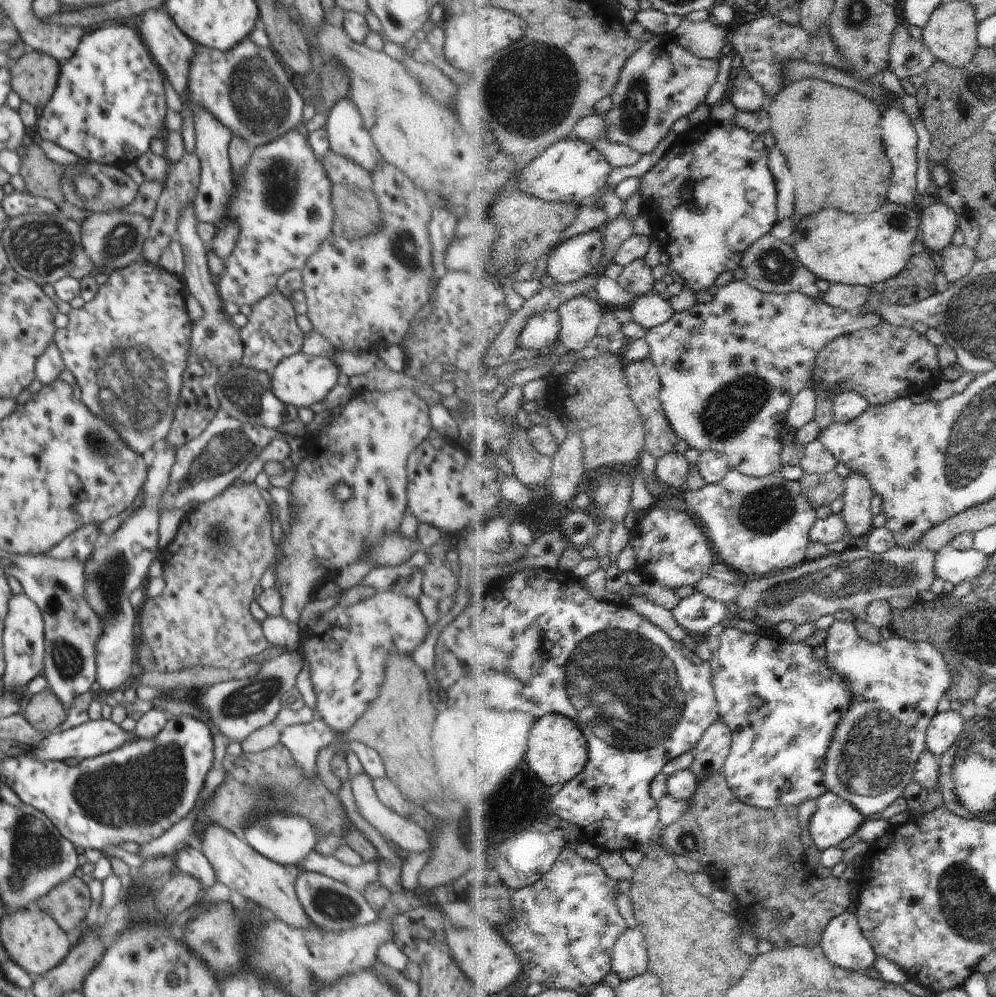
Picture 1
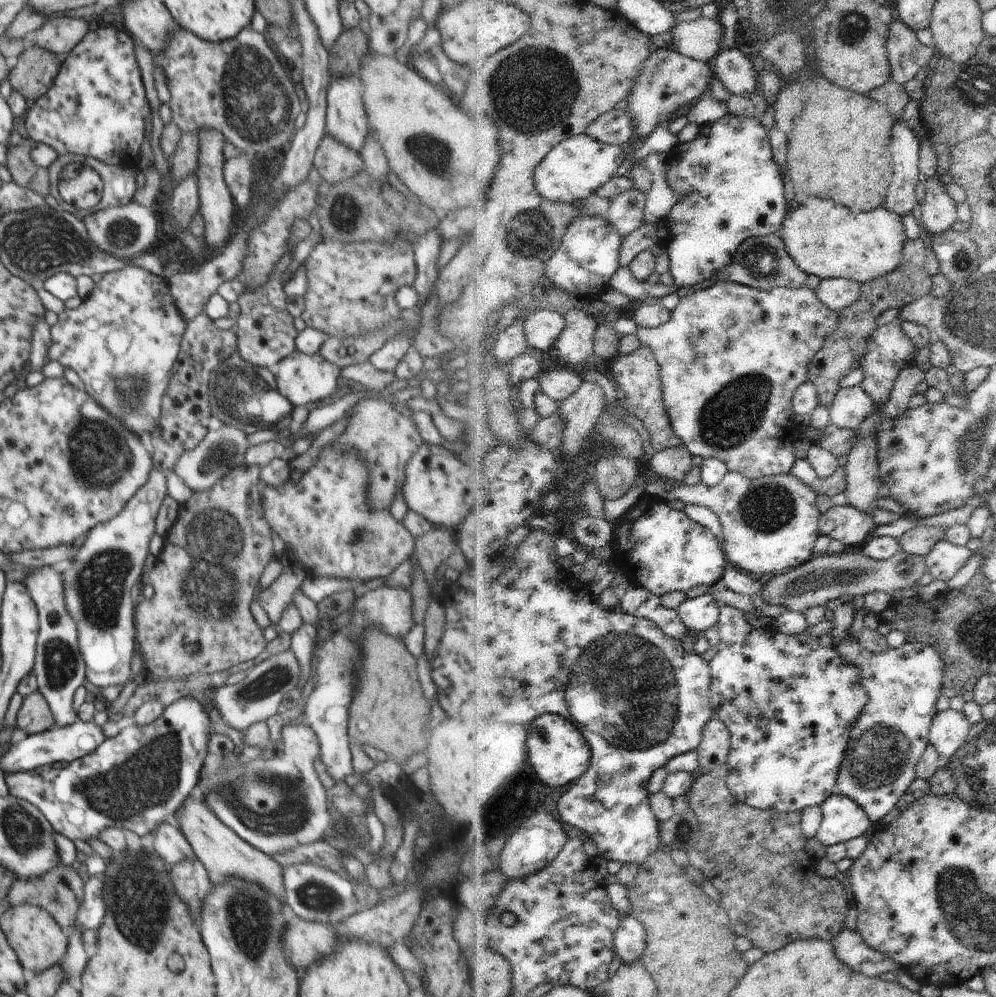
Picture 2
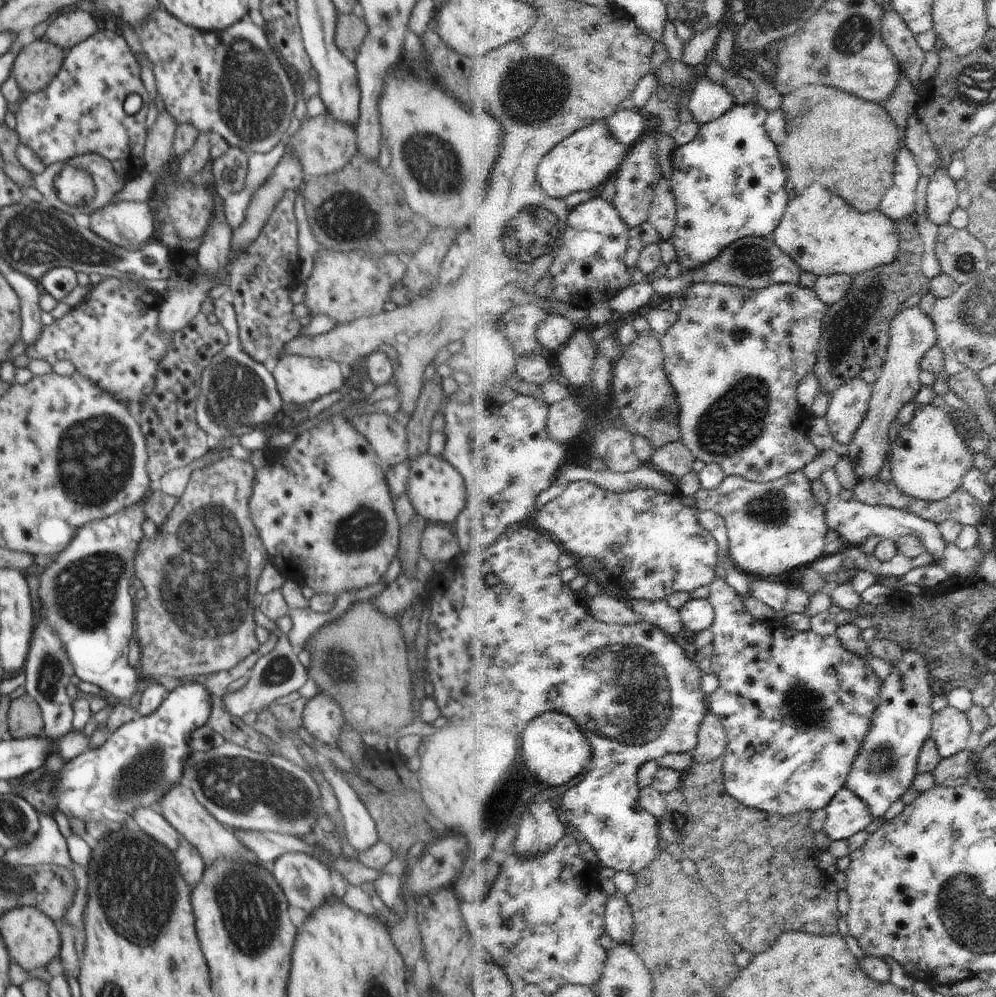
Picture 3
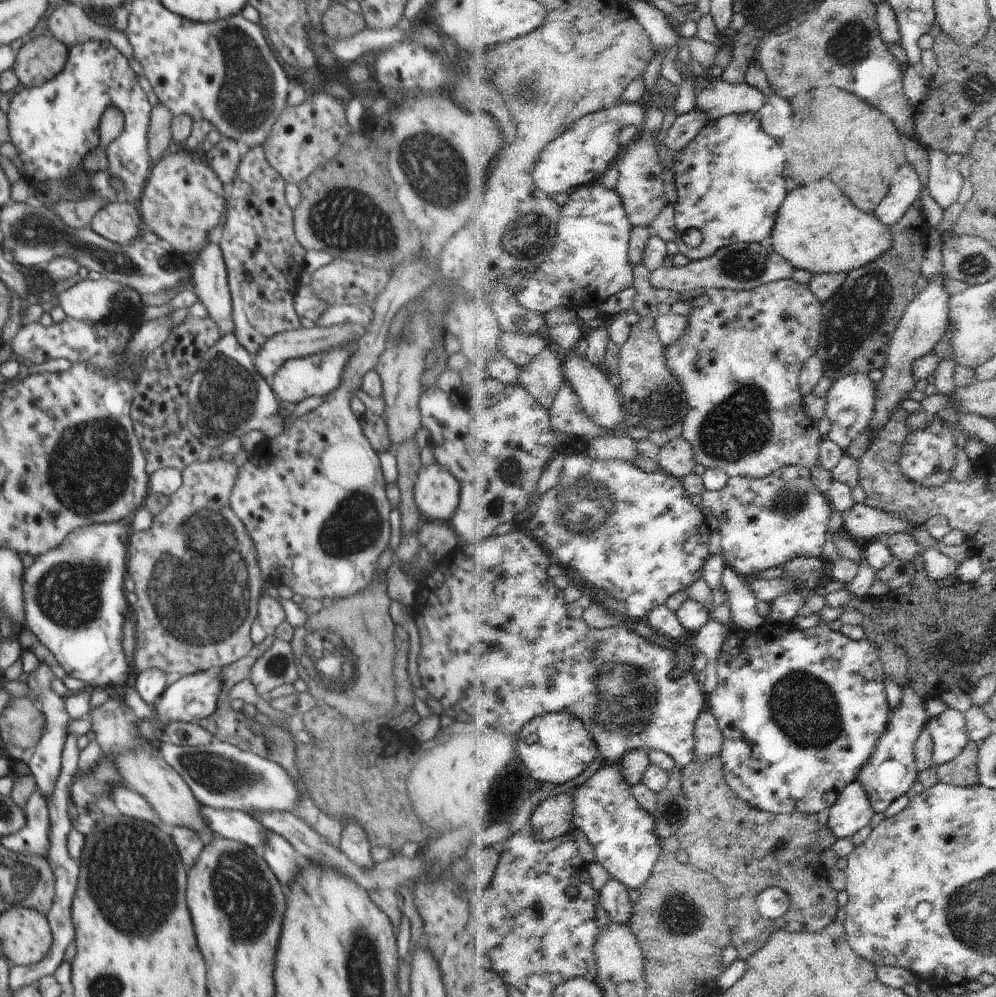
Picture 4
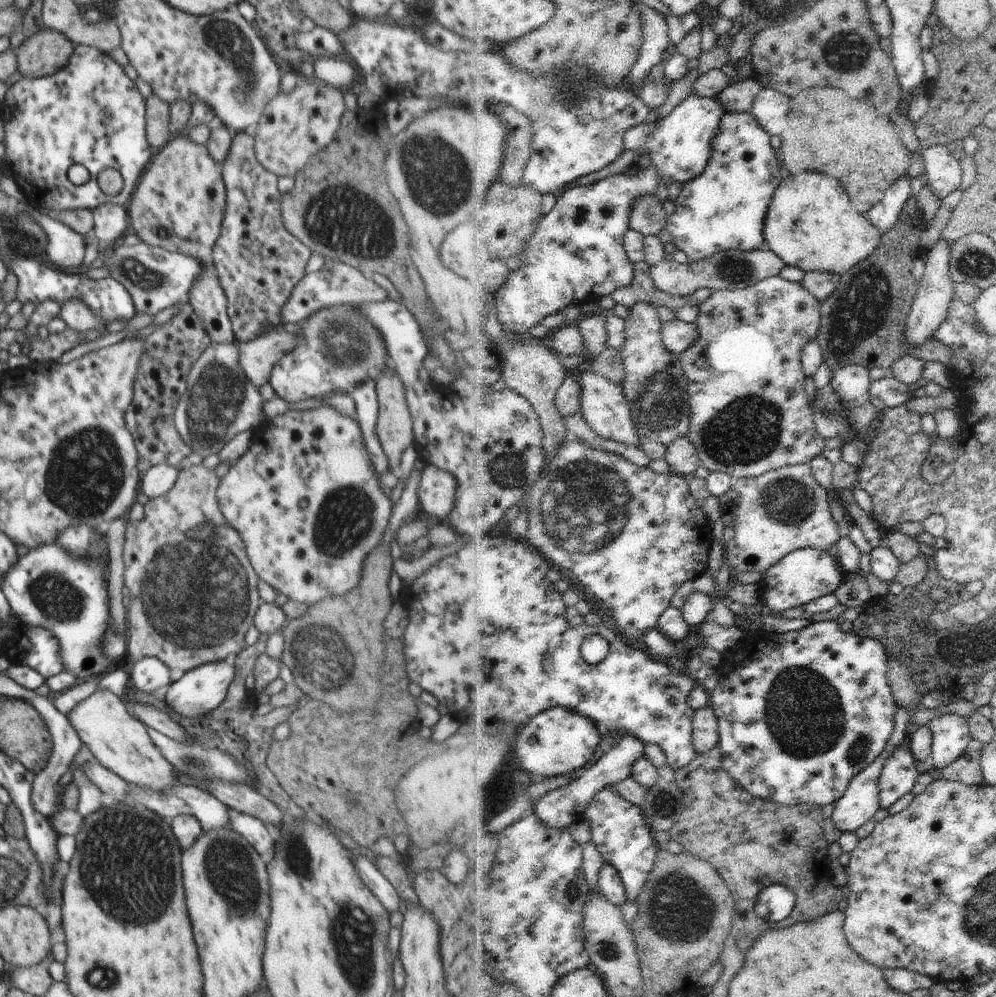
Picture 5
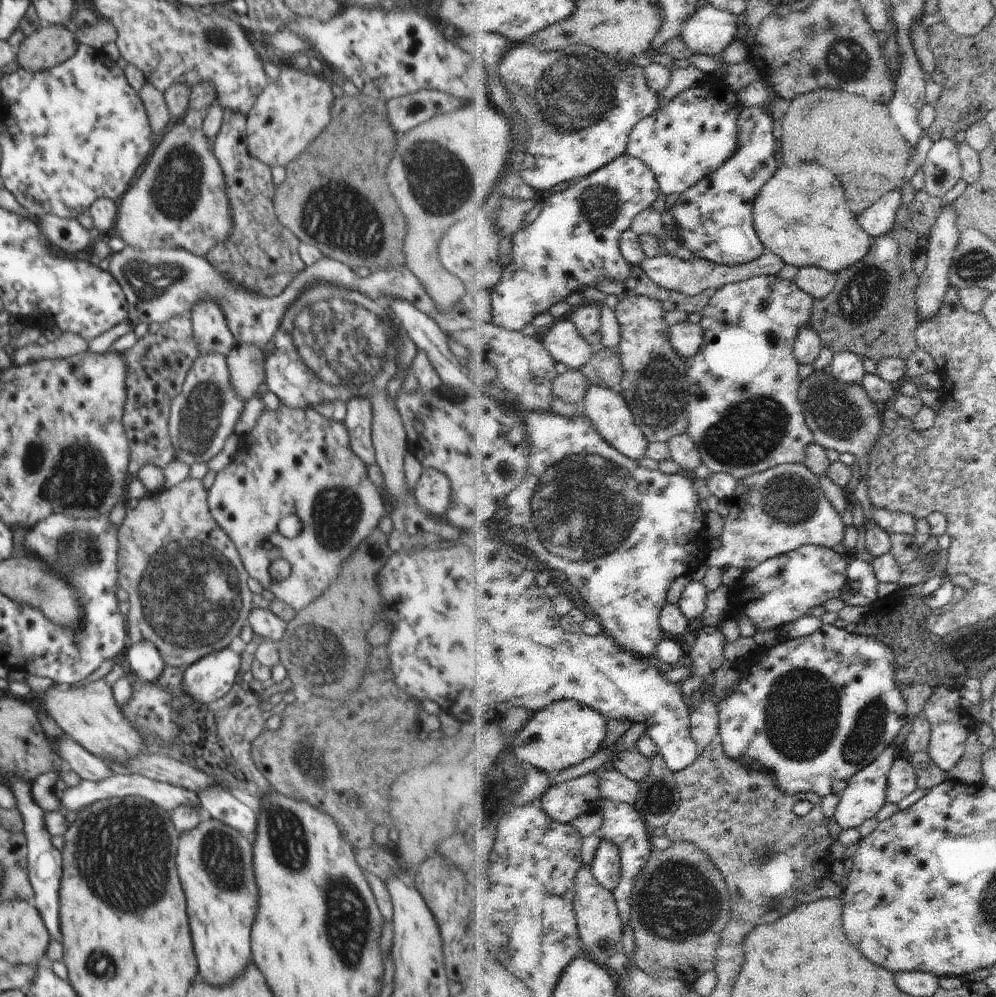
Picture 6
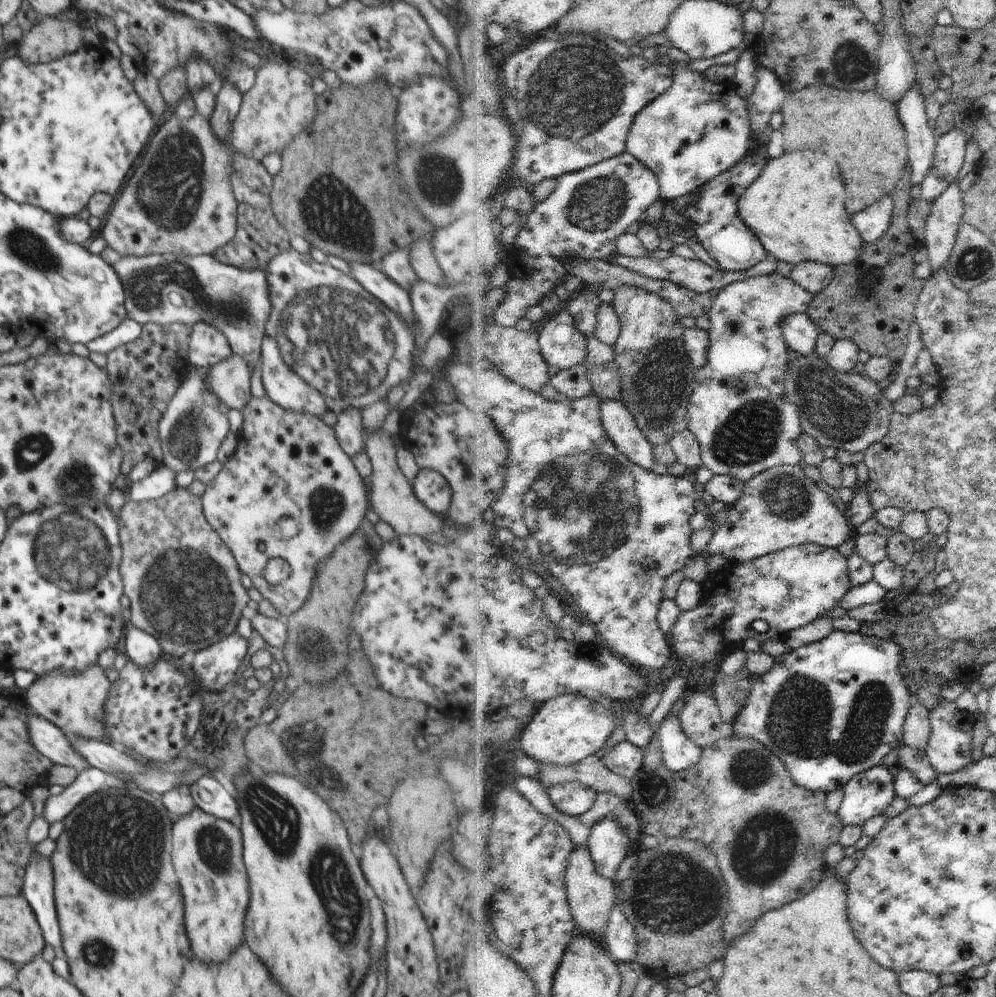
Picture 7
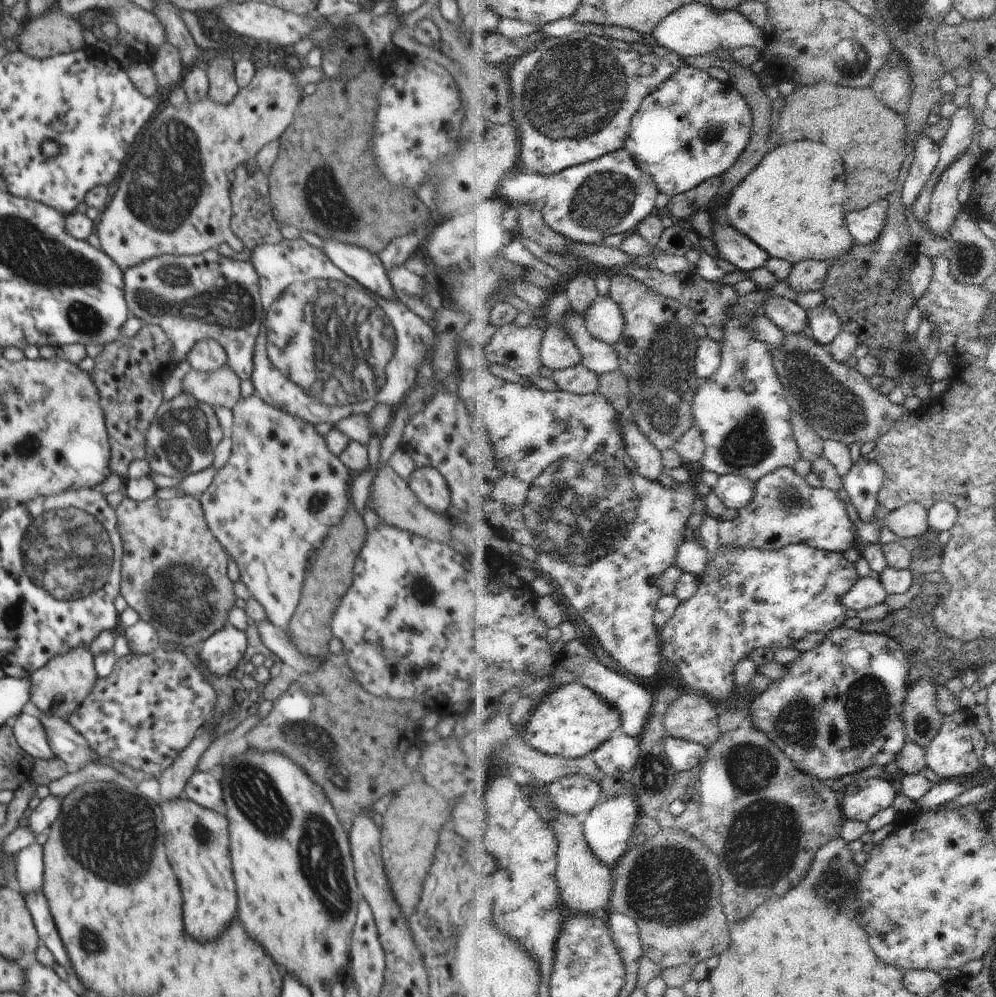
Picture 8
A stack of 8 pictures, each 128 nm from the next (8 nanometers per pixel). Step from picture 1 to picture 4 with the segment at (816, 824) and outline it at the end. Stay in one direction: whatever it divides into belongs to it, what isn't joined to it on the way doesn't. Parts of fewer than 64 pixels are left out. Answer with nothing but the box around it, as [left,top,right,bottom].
[828,781,877,839]

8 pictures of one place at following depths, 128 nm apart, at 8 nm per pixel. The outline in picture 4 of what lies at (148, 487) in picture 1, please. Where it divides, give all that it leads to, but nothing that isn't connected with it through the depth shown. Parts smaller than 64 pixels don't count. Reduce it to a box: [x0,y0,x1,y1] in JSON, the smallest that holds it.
[24,520,154,720]

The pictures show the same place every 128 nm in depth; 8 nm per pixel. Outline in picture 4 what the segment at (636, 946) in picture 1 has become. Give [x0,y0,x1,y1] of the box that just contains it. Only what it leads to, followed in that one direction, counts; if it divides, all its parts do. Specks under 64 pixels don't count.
[602,877,635,924]

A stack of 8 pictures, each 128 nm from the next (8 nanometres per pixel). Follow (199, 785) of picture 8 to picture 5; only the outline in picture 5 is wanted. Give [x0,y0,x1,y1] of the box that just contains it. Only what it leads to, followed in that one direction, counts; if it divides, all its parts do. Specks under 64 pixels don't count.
[228,807,276,861]

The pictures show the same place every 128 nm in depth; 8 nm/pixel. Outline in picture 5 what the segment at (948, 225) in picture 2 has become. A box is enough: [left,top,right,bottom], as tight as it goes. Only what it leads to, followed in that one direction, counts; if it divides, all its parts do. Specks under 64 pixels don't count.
[921,144,963,200]

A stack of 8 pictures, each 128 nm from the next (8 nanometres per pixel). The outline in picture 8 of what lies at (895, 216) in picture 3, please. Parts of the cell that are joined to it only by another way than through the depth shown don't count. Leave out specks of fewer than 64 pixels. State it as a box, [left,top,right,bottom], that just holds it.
[847,199,891,245]

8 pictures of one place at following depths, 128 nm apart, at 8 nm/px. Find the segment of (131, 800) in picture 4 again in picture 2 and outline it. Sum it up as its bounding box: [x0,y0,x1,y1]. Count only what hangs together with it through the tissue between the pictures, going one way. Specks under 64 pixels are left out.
[147,821,197,865]

